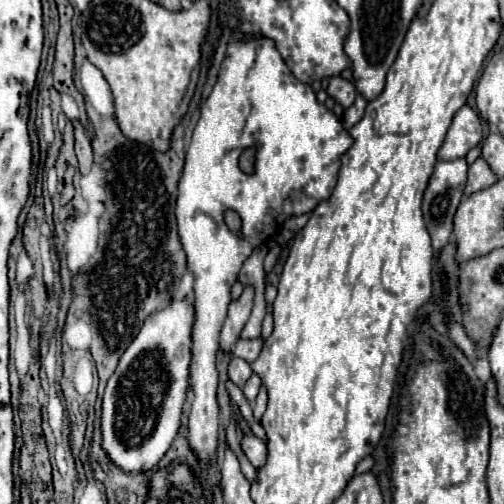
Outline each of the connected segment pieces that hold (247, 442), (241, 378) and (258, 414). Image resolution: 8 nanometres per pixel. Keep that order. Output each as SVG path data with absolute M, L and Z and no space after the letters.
M252 432L244 434L242 450L248 456L248 460L254 464L254 468L260 468L266 462L266 444L258 436L254 436Z
M232 358L230 360L230 366L228 366L228 374L230 374L230 380L236 384L236 386L244 386L246 380L252 376L252 368L246 360L242 358Z
M264 388L258 392L258 398L252 404L252 410L254 410L254 420L258 422L262 418L262 414L264 414L264 410L266 410L266 390Z

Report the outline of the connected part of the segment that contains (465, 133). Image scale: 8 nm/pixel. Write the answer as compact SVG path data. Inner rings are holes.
M462 106L448 128L446 140L440 146L436 158L438 160L456 160L464 158L470 148L480 144L482 140L482 124L476 112L470 106Z

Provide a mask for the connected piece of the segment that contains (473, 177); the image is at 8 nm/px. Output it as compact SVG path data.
M478 158L470 168L468 168L468 180L466 180L466 188L464 188L464 196L470 196L482 188L488 188L490 184L496 182L496 176L492 174L490 166Z

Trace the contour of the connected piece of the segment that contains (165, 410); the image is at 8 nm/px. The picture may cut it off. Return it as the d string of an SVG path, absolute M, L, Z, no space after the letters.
M170 302L162 312L154 312L132 340L128 350L122 354L116 372L110 376L104 396L102 396L102 414L100 414L100 428L102 428L102 450L122 472L148 472L158 466L170 444L174 442L180 416L188 396L188 374L190 374L190 332L194 322L194 308L186 302Z

